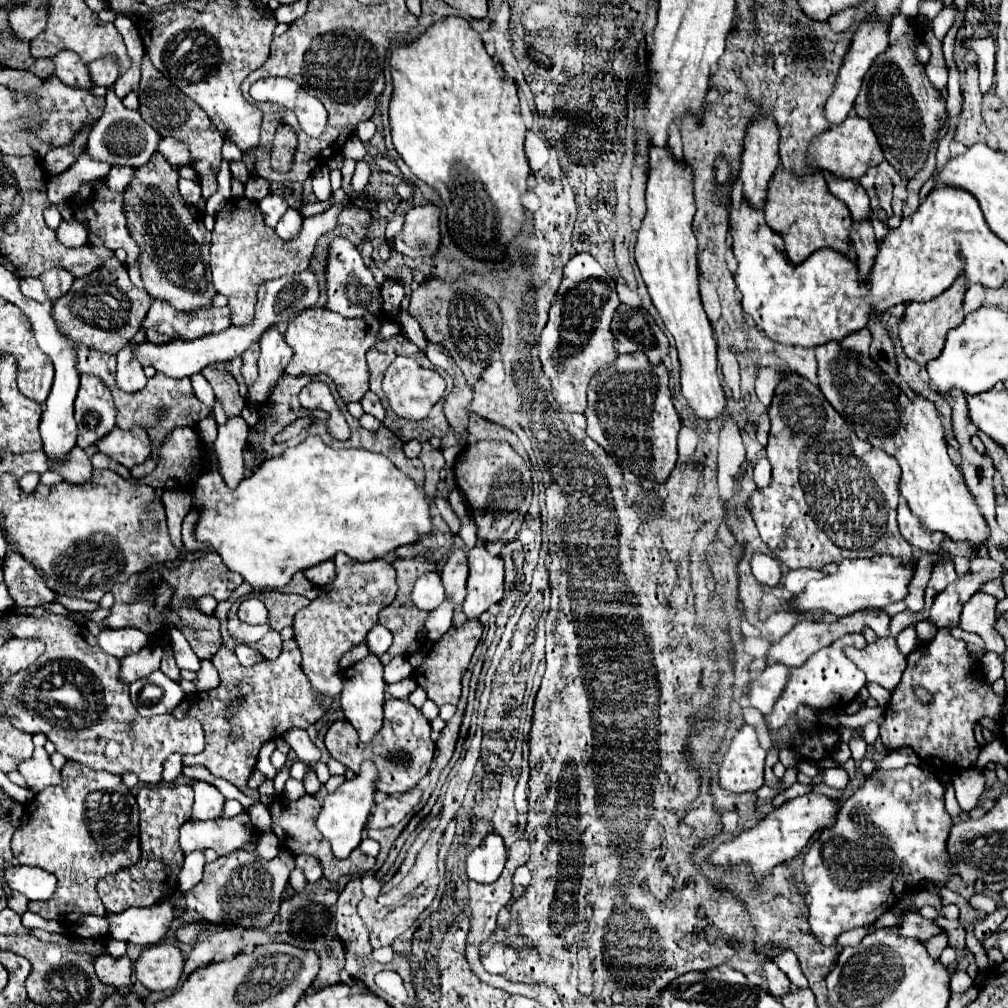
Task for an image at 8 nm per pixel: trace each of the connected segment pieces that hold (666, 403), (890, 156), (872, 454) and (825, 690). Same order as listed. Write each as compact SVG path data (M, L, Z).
M641 353L619 355L613 363L597 371L597 375L589 383L587 397L589 397L585 409L587 435L615 459L615 463L623 471L625 481L629 483L639 483L643 479L659 483L665 481L677 463L677 433L681 429L679 415L675 413L675 407L671 403L667 367L663 363L659 363L659 367L653 367L649 359L645 359L645 355Z
M905 35L891 43L869 67L863 87L855 99L855 111L865 117L879 137L885 159L907 179L913 179L927 161L933 139L943 129L943 97L925 75L925 65L915 57L917 39Z
M787 371L779 375L781 381L769 405L771 431L767 457L773 467L773 477L771 485L755 491L747 503L761 539L789 569L821 569L827 563L839 563L839 557L869 557L881 553L909 559L911 545L899 533L895 519L899 501L897 483L901 475L897 461L885 451L875 449L869 441L861 441L809 379Z
M843 635L837 641L833 641L829 647L825 647L825 649L817 651L813 657L809 657L803 667L791 669L789 671L789 683L787 683L783 695L779 697L771 715L765 717L767 725L773 729L783 727L787 723L789 713L797 711L797 707L803 703L817 709L817 711L823 711L823 709L829 709L831 705L843 705L845 707L849 701L853 701L853 697L859 695L859 691L867 683L867 679L865 679L865 673L843 655L843 647L851 645L851 647L861 649L861 647L865 647L865 643L867 641L863 635Z

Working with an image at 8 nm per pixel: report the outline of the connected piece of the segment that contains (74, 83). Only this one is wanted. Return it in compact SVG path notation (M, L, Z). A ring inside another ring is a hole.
M59 51L55 55L55 75L69 87L93 89L93 83L89 83L87 63L81 63L81 59L73 55L73 51Z

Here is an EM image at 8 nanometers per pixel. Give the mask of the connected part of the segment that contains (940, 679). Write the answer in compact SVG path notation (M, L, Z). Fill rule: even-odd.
M941 627L937 635L921 643L907 655L907 669L901 685L893 691L891 703L887 705L885 719L881 723L881 739L887 749L911 747L931 767L955 767L971 769L979 745L973 729L983 717L1001 715L1001 699L985 679L979 663L969 655L965 641L951 635L949 627ZM921 685L933 695L931 705L921 705L913 693L913 687Z

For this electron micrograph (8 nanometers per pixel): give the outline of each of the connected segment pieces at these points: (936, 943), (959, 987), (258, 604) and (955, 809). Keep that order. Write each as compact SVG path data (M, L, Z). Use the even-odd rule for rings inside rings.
M943 933L943 935L937 935L937 937L929 939L929 941L925 941L927 951L929 951L931 957L935 957L935 959L939 959L939 955L941 955L941 951L943 951L945 945L947 945L947 935L945 935L945 933Z
M954 973L950 979L950 989L952 993L964 993L973 986L974 980L966 973Z
M252 597L241 603L238 609L238 617L245 623L259 625L259 623L267 621L267 609L259 599Z
M949 785L947 791L945 791L945 807L947 807L947 813L949 813L951 817L959 817L959 815L961 815L961 809L959 809L959 805L957 805L957 799L955 799L953 785Z

